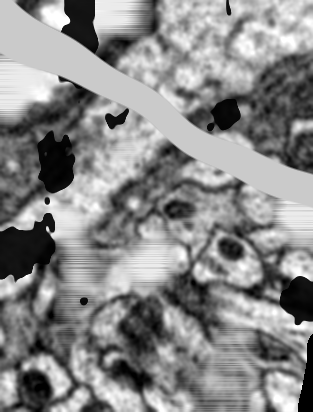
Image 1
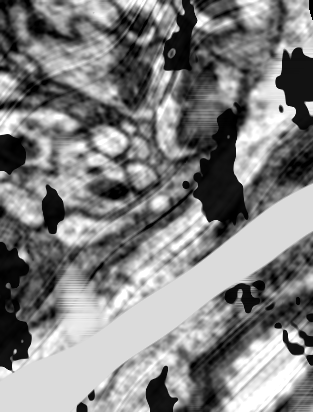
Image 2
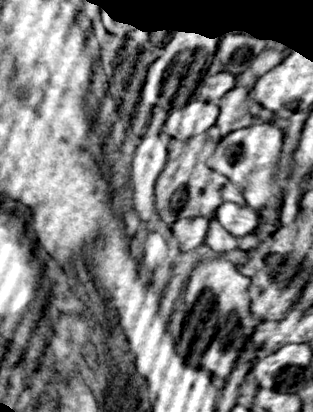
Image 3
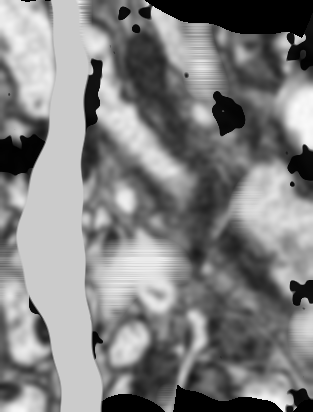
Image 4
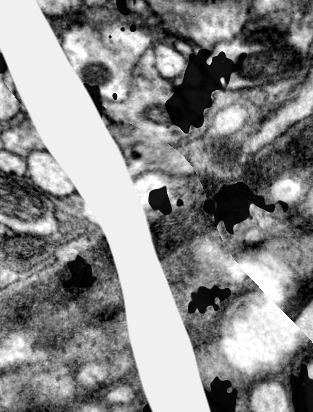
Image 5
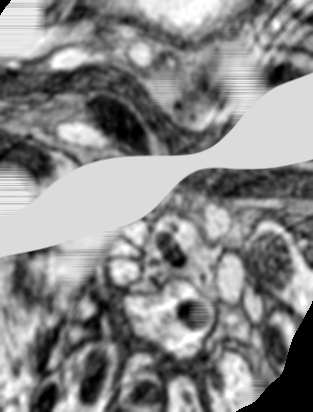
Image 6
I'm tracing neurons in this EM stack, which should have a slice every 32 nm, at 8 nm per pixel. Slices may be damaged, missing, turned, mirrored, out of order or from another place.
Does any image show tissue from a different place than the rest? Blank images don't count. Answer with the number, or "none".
none

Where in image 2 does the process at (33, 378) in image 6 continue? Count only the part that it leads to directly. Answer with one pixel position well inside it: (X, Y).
(138, 4)

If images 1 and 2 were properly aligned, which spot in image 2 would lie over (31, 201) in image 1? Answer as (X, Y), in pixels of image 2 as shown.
(255, 179)

